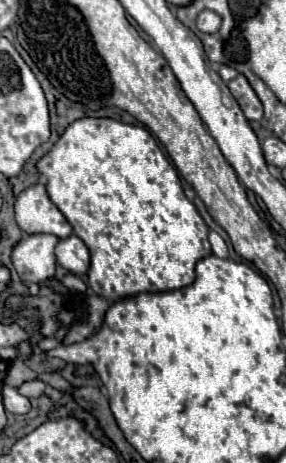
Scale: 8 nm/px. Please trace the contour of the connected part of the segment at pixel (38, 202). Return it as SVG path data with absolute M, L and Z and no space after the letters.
M36 183L34 187L22 191L16 199L16 223L28 235L50 233L58 239L72 235L72 227L60 209L46 195L46 187Z

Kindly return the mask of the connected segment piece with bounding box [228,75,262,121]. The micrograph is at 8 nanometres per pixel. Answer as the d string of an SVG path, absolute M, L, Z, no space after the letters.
M238 75L236 79L232 79L228 83L228 89L230 89L234 99L238 101L240 109L244 111L248 121L260 121L262 119L262 103L256 97L254 89L250 87L250 83L244 75Z

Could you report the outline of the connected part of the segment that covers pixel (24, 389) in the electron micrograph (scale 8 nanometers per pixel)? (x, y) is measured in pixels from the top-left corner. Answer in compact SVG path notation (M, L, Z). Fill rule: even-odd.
M32 379L32 381L24 381L20 387L18 387L18 391L20 393L24 393L28 399L36 399L36 397L40 397L42 393L44 393L44 383L42 381L38 381L38 379Z

